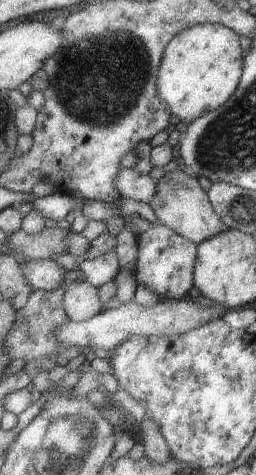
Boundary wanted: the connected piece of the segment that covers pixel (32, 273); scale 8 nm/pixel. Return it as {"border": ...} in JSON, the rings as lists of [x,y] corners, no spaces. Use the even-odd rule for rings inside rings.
{"border":[[[26,258],[26,261],[20,263],[20,267],[26,273],[26,279],[34,290],[40,290],[43,287],[58,289],[66,283],[66,273],[68,271],[52,259]]]}

